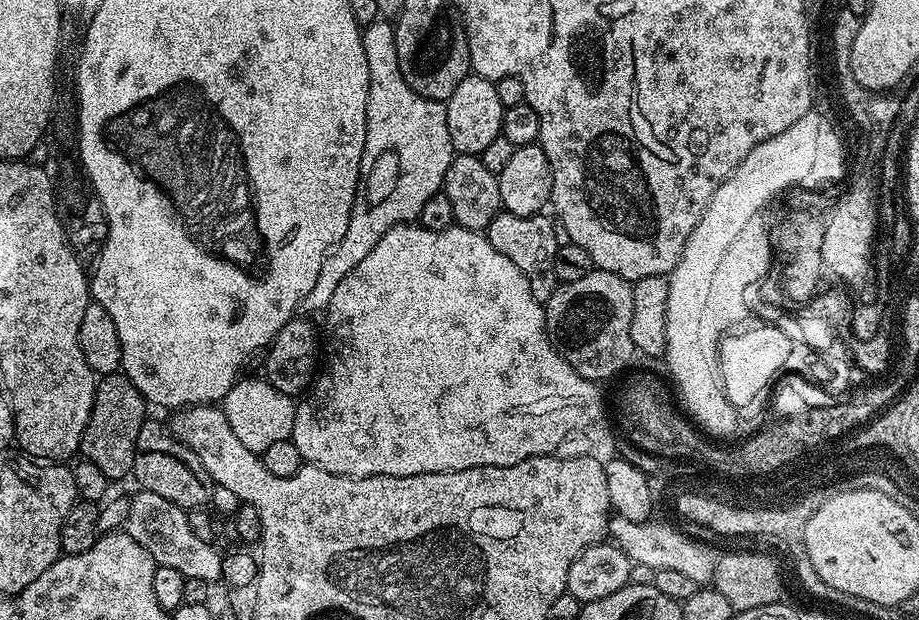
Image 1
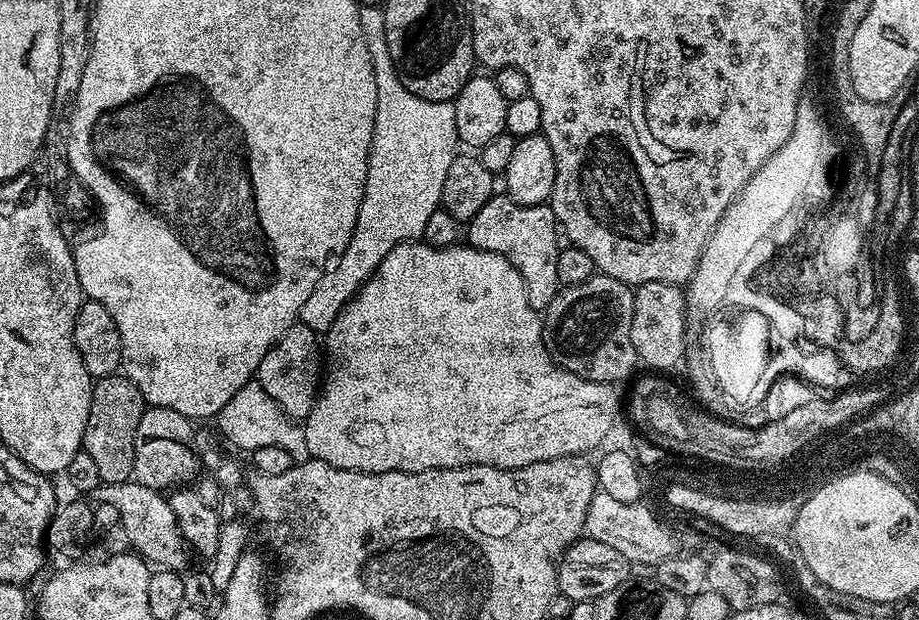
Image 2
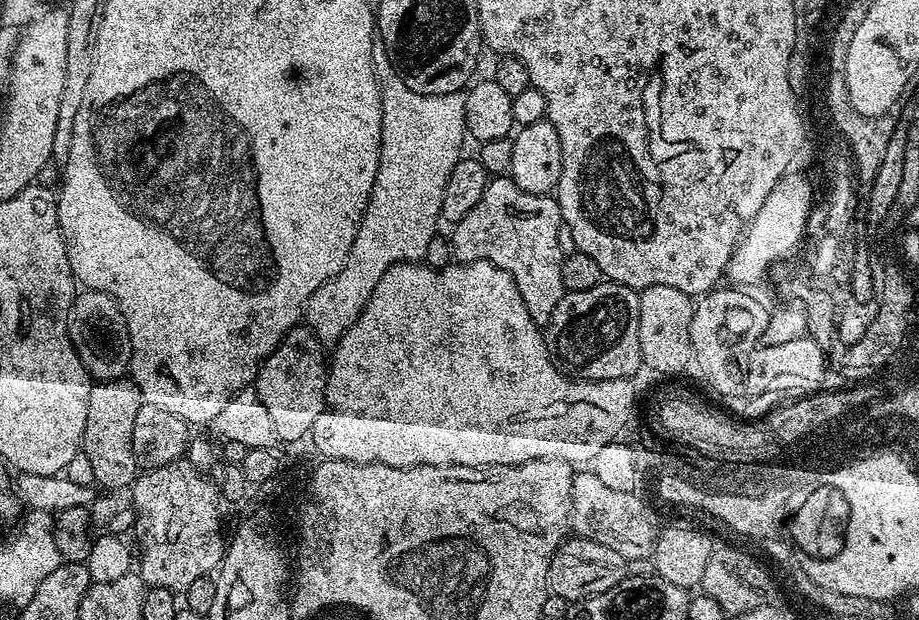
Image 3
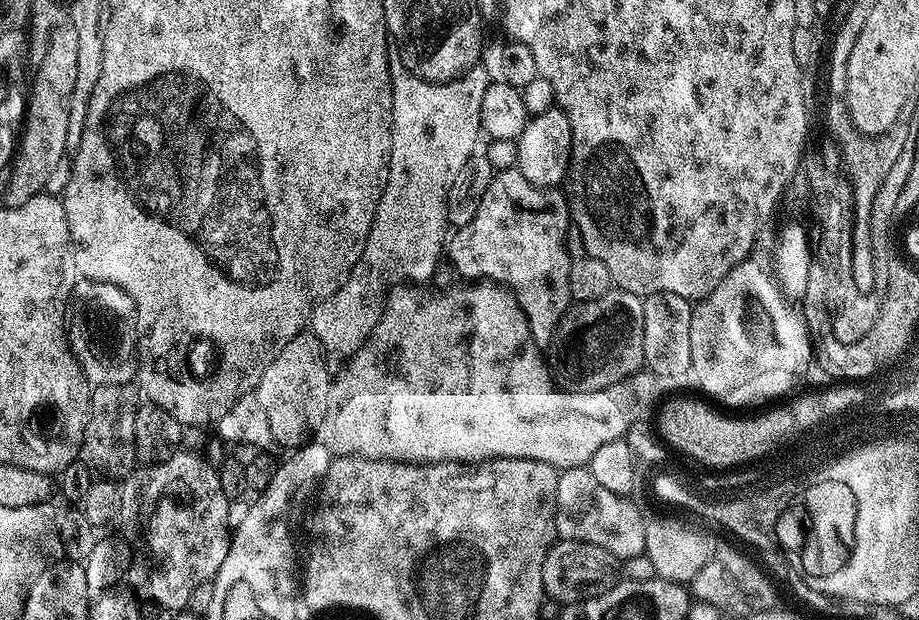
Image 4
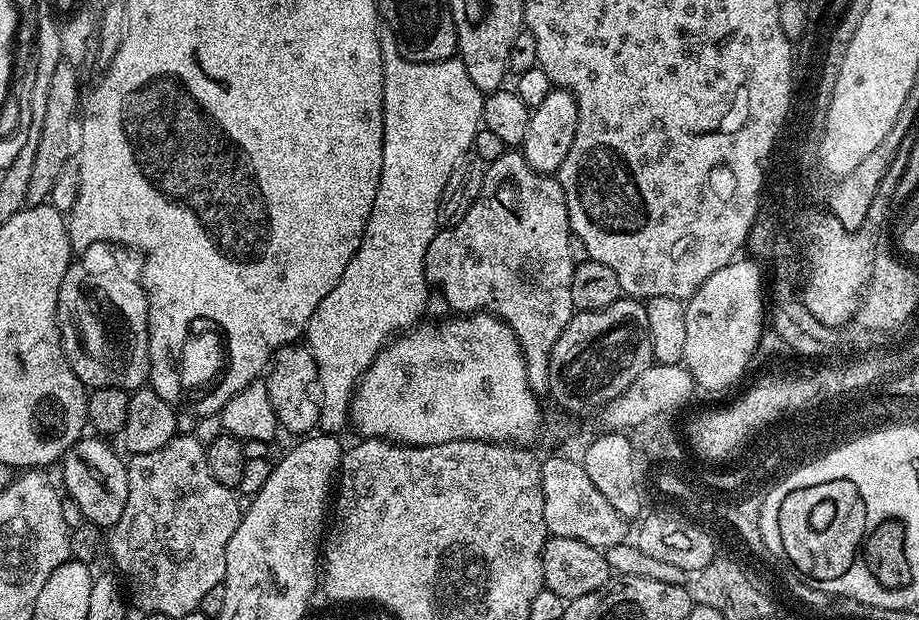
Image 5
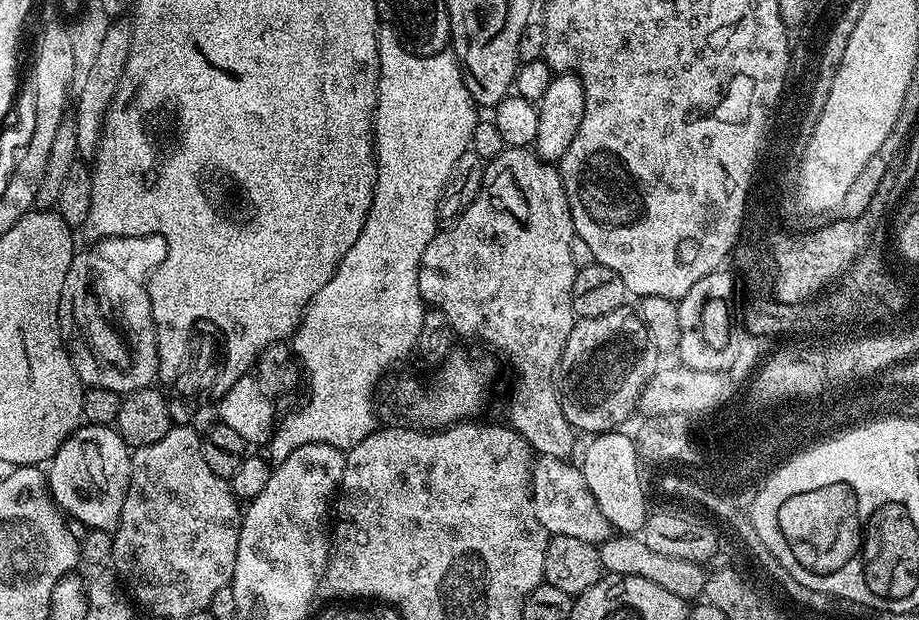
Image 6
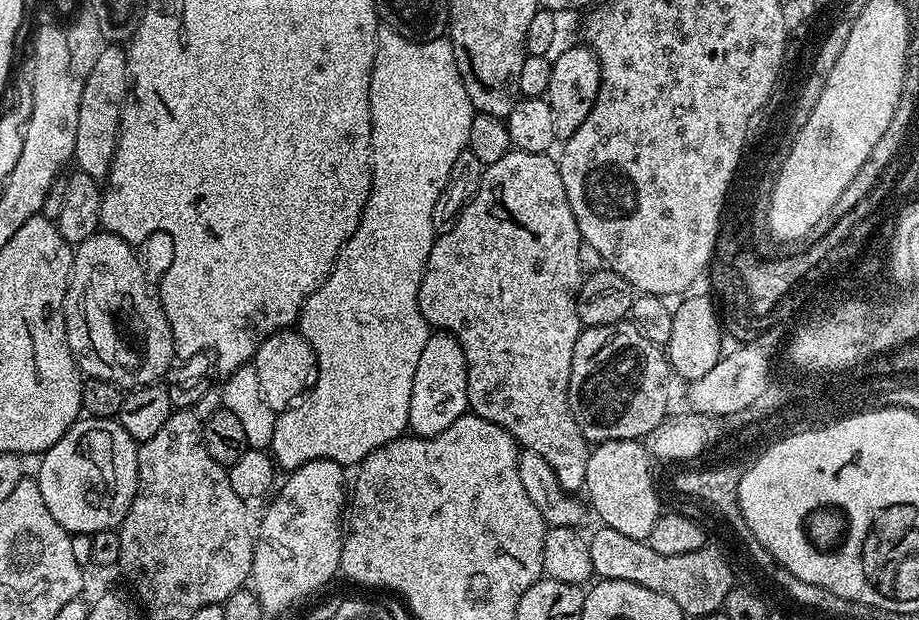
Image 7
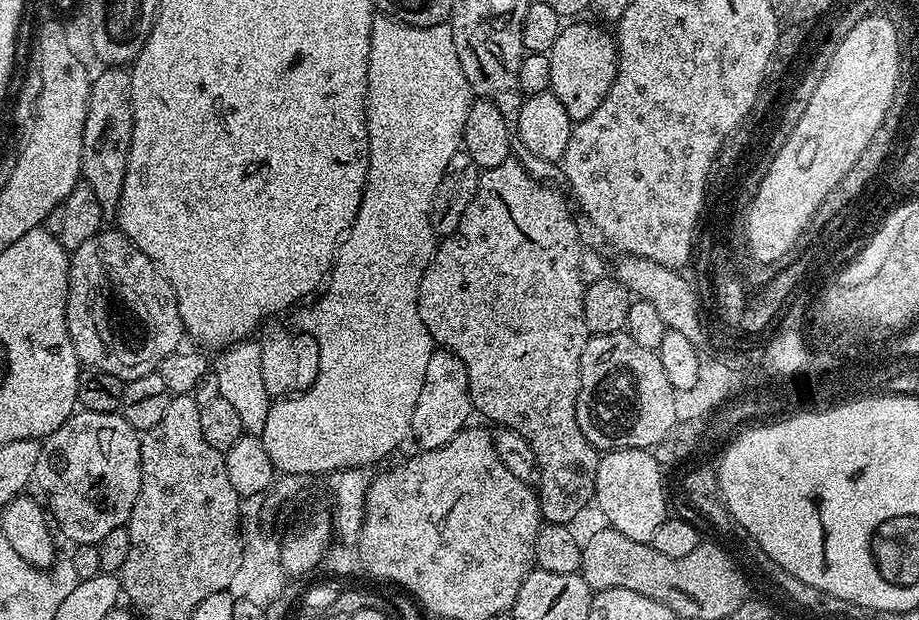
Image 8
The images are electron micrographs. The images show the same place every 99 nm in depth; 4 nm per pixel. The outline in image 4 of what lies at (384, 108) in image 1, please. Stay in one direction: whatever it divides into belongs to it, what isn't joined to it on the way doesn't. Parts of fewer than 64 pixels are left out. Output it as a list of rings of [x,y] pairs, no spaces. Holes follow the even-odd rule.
[[[477,62],[472,67],[466,69],[464,73],[457,76],[455,80],[447,80],[441,84],[432,84],[428,80],[418,78],[414,74],[403,70],[393,71],[392,74],[392,91],[390,93],[390,107],[392,110],[392,145],[390,146],[390,154],[388,155],[388,181],[384,184],[382,190],[382,198],[378,202],[378,210],[374,214],[374,222],[370,226],[370,238],[366,238],[366,250],[362,250],[362,258],[354,266],[354,270],[350,274],[350,278],[346,278],[346,282],[334,294],[330,294],[330,298],[326,298],[312,311],[310,321],[310,330],[318,338],[318,342],[322,342],[325,353],[329,357],[341,356],[347,358],[355,354],[360,347],[366,342],[366,338],[370,338],[370,334],[374,330],[374,326],[378,326],[378,318],[384,312],[384,302],[387,300],[389,293],[397,286],[424,286],[432,279],[436,268],[442,263],[442,257],[446,252],[446,233],[449,231],[448,222],[448,191],[454,182],[454,177],[461,172],[462,166],[466,166],[466,162],[477,151],[476,143],[482,140],[482,129],[480,127],[480,111],[482,110],[482,98],[486,95],[489,86],[489,78],[484,69],[483,63]]]

